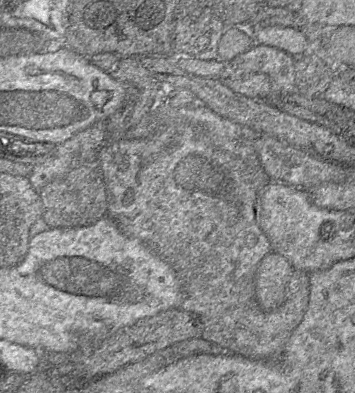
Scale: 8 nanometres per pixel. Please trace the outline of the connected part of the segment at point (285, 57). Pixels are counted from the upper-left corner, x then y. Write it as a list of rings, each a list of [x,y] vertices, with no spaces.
[[[254,44],[248,51],[225,63],[219,79],[237,93],[265,100],[273,94],[295,91],[294,57],[272,46]]]

